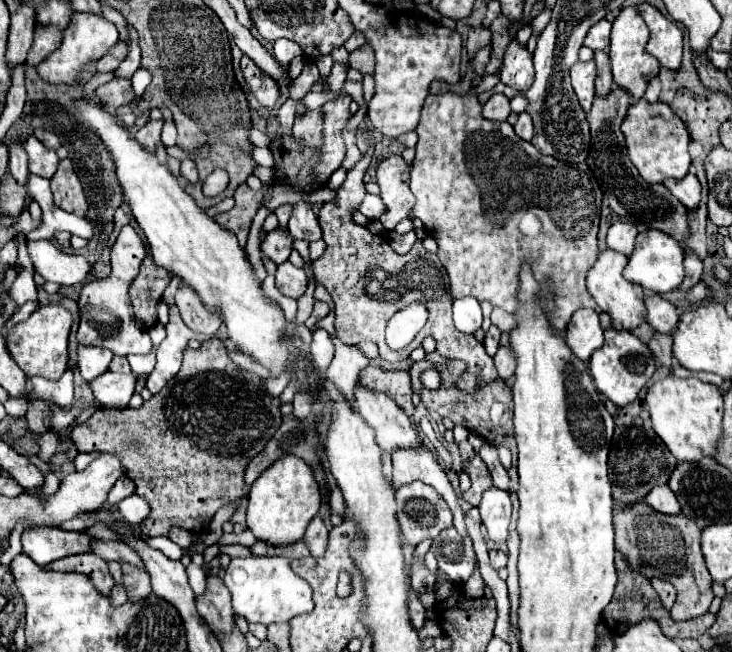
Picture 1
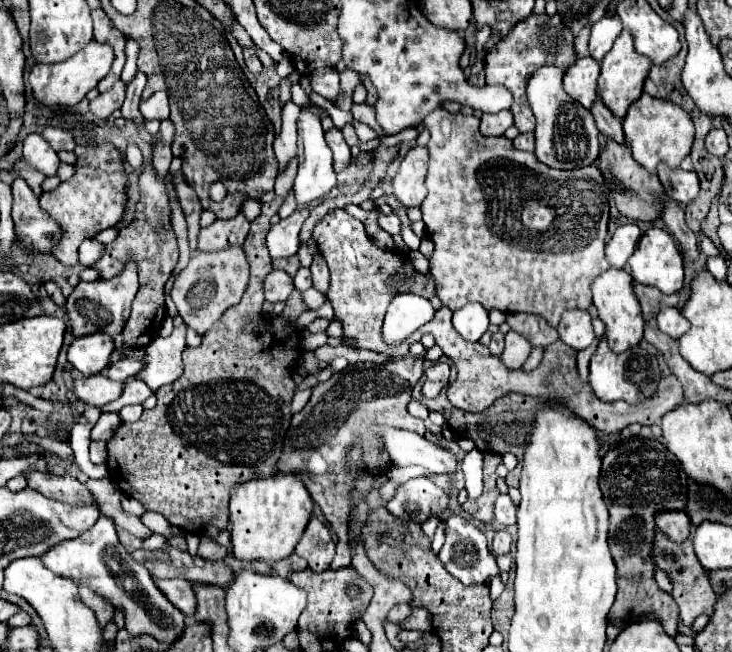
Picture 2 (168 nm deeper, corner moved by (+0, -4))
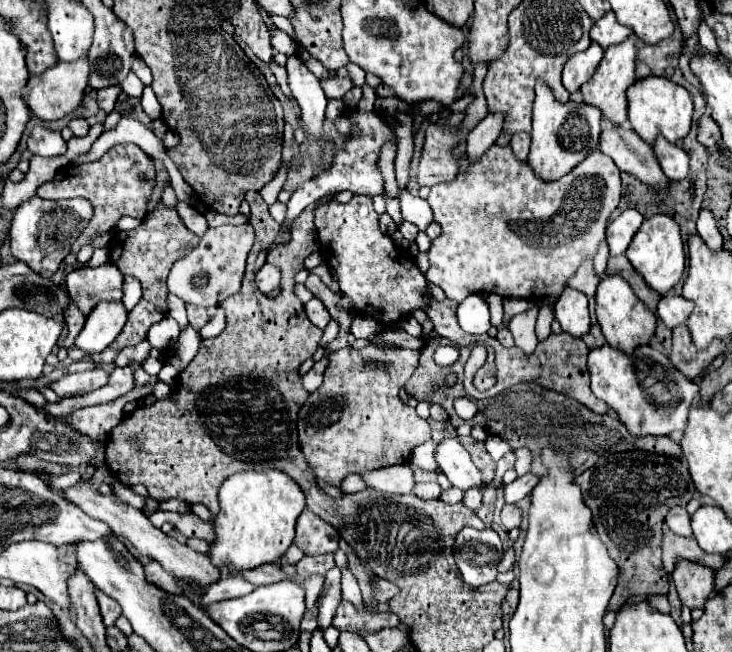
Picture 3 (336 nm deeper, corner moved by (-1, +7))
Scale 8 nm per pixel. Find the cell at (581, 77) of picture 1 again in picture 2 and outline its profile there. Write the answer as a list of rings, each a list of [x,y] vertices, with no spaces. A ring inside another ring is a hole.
[[[593,57],[577,59],[565,73],[563,87],[565,91],[579,101],[585,109],[589,109],[597,97],[597,79],[599,79],[599,63]]]

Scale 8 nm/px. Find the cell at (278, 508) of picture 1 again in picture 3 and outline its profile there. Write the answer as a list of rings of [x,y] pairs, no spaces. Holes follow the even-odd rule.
[[[278,470],[238,472],[232,474],[218,490],[220,512],[214,516],[214,542],[208,550],[210,560],[220,570],[254,570],[262,564],[278,562],[294,540],[298,514],[304,510],[304,494],[300,486]]]

